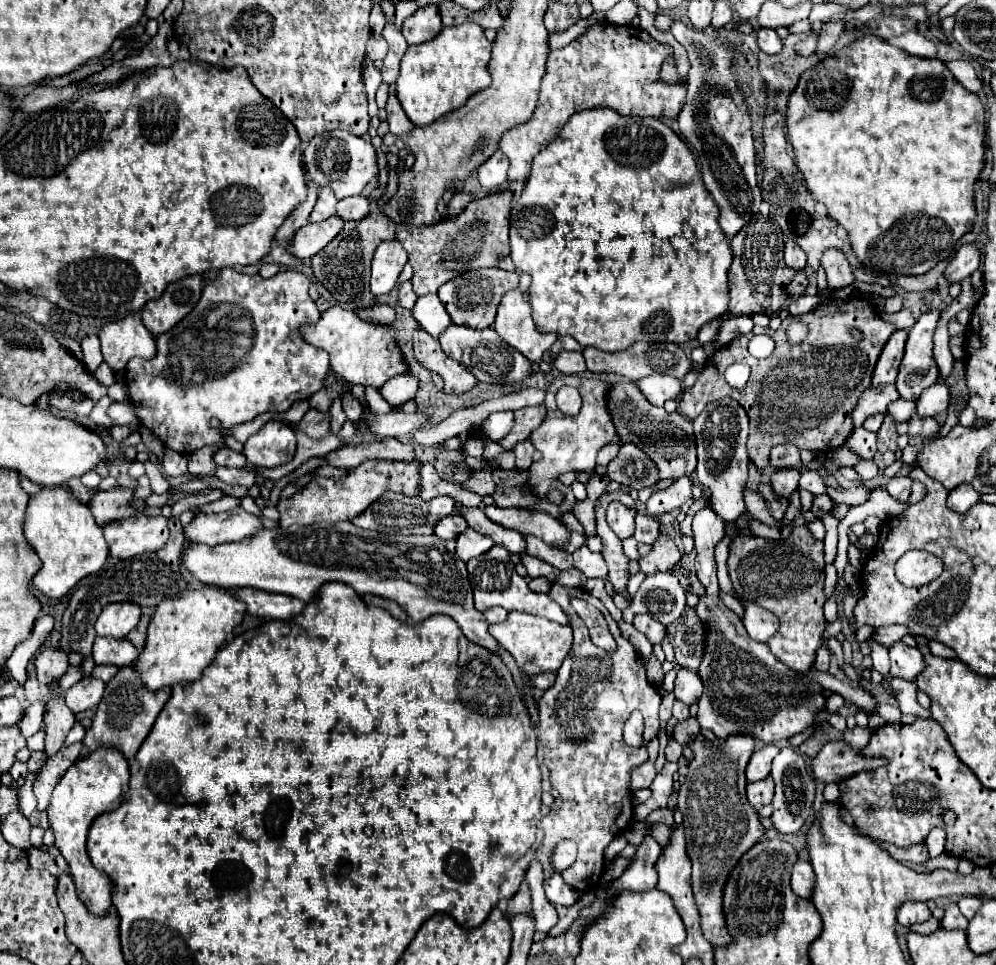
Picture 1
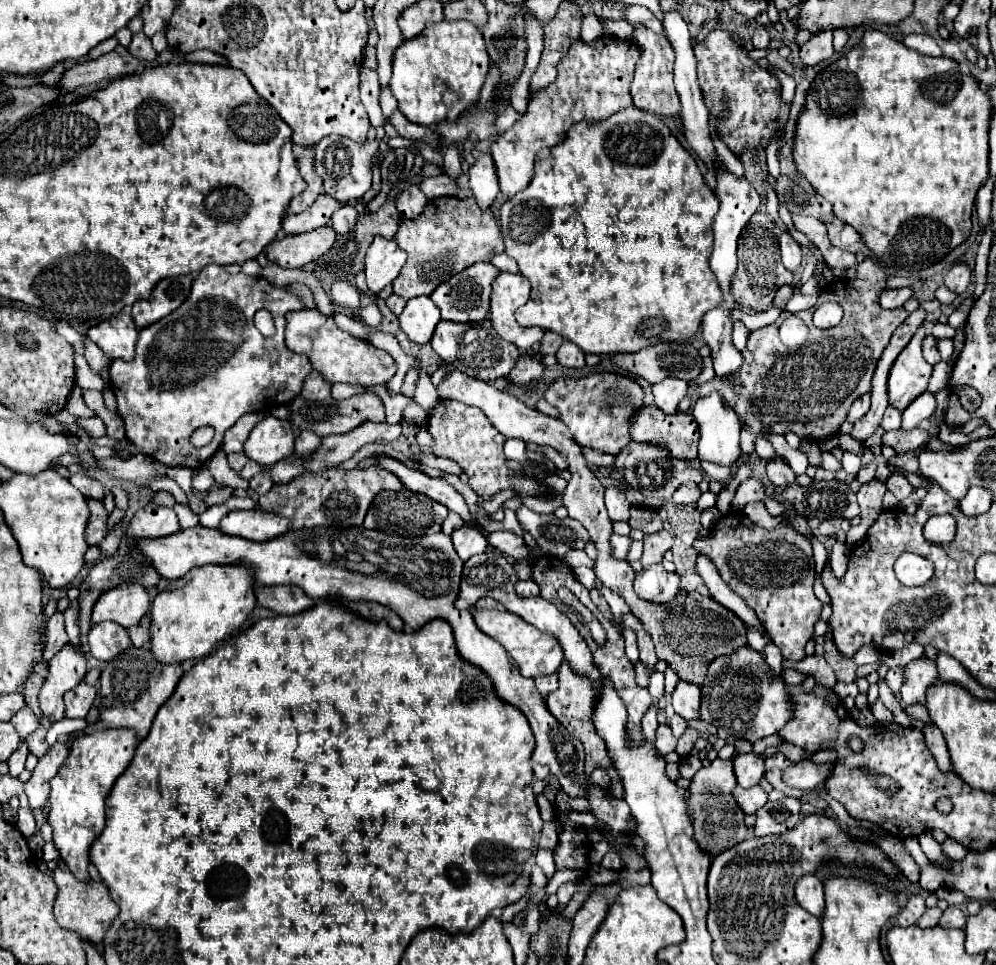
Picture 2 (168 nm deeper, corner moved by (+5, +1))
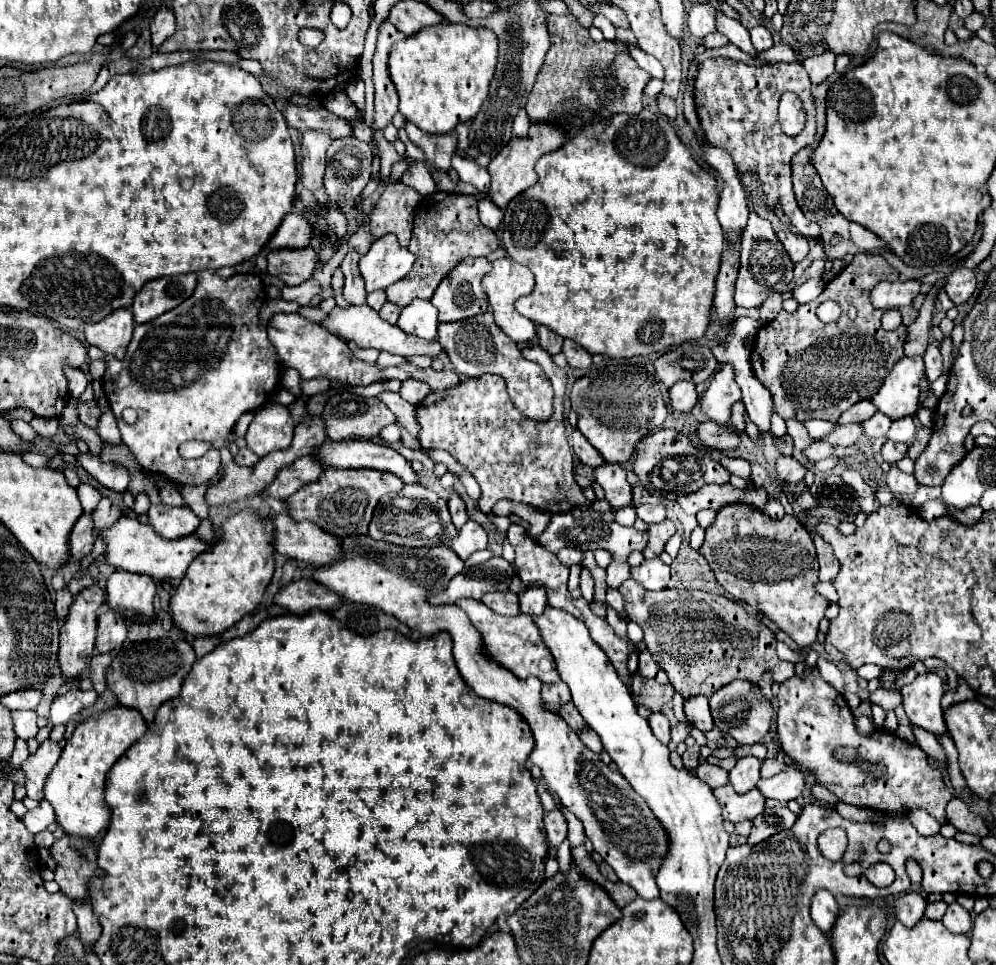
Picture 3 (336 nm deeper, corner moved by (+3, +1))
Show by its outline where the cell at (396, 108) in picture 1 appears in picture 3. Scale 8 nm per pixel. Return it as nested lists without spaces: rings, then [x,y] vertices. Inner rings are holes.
[[[406,122],[404,126],[408,138],[420,146],[426,154],[426,158],[440,170],[450,168],[450,158],[456,152],[456,132],[450,134],[424,134],[424,130],[412,126],[412,122]]]

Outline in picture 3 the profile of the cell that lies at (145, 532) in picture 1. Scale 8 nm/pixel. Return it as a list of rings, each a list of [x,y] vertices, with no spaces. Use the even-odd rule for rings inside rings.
[[[160,504],[160,506],[152,506],[148,510],[148,524],[160,536],[164,536],[168,540],[176,540],[176,538],[194,534],[200,524],[200,518],[188,506],[172,508],[172,506]]]

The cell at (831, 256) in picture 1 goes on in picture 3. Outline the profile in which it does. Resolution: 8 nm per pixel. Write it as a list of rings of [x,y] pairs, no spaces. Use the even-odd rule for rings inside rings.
[[[708,58],[700,64],[700,74],[696,78],[696,112],[700,124],[706,132],[708,142],[714,146],[726,148],[734,158],[736,170],[756,172],[760,176],[766,202],[774,208],[776,200],[782,200],[784,214],[796,226],[796,230],[804,236],[820,236],[820,226],[810,222],[800,206],[796,204],[790,180],[790,160],[792,156],[808,146],[816,134],[816,112],[810,96],[810,78],[802,64],[772,64],[754,68],[732,58]],[[784,92],[794,92],[802,102],[806,102],[808,122],[798,136],[786,136],[778,124],[778,100]]]

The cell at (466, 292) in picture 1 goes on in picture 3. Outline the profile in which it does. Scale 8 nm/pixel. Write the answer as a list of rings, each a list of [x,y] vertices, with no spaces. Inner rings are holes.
[[[466,258],[460,262],[460,266],[456,266],[456,270],[452,270],[452,274],[448,274],[448,278],[444,278],[444,282],[440,282],[436,294],[430,300],[438,308],[440,322],[458,322],[488,312],[488,298],[482,288],[482,278],[488,270],[492,270],[492,262],[486,258]]]

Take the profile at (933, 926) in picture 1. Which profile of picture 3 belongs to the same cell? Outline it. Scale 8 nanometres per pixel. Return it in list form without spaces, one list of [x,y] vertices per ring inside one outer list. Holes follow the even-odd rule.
[[[940,900],[940,902],[930,902],[928,908],[926,908],[924,918],[928,918],[928,920],[942,920],[944,912],[946,912],[946,902],[944,902],[944,900]]]

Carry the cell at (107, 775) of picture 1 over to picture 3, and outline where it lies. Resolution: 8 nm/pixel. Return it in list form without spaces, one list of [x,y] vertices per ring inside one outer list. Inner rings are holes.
[[[114,706],[100,716],[90,716],[76,726],[44,786],[46,800],[54,806],[56,822],[68,836],[94,842],[100,832],[108,828],[110,808],[104,802],[106,774],[120,760],[120,756],[124,756],[124,752],[144,736],[146,730],[148,726],[136,710],[120,710],[120,706]]]

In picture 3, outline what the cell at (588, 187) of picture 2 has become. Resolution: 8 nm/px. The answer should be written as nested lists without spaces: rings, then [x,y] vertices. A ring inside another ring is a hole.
[[[642,108],[640,114],[614,114],[608,120],[598,120],[586,124],[562,148],[544,154],[536,162],[536,174],[540,176],[536,186],[524,190],[516,200],[510,202],[502,226],[502,244],[510,258],[530,268],[536,276],[534,290],[520,298],[514,306],[516,310],[536,324],[544,324],[562,338],[570,338],[584,346],[590,354],[604,354],[610,358],[634,358],[634,356],[652,356],[662,354],[670,346],[678,346],[690,340],[698,340],[710,322],[714,280],[720,268],[720,254],[724,250],[724,232],[716,218],[718,210],[718,190],[716,180],[708,174],[698,162],[690,156],[688,148],[680,142],[670,122],[648,108]]]

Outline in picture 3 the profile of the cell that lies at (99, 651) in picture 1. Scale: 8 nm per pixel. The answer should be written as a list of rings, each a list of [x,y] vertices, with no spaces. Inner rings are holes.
[[[104,610],[98,616],[98,638],[96,638],[96,650],[100,654],[108,654],[116,648],[120,648],[128,638],[128,628],[126,628],[126,620],[112,612],[112,610]]]

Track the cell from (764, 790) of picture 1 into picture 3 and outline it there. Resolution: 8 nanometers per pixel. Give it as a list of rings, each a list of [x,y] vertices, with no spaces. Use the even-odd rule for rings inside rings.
[[[726,784],[722,788],[714,790],[714,796],[722,804],[722,816],[728,822],[740,822],[740,820],[754,820],[758,814],[764,810],[766,798],[758,788],[746,792],[746,794],[736,794],[732,784]]]

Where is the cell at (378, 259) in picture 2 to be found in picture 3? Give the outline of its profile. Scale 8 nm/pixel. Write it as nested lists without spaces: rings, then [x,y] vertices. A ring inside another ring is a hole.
[[[386,234],[372,242],[370,250],[360,258],[360,274],[366,282],[366,292],[386,290],[390,284],[402,280],[414,264],[408,248],[402,248],[394,234]]]

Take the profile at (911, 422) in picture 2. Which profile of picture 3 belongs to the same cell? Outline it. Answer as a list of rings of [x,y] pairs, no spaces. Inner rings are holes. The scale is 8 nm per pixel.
[[[912,416],[894,420],[888,430],[888,440],[894,440],[894,442],[910,442],[914,436],[916,436],[916,426]]]

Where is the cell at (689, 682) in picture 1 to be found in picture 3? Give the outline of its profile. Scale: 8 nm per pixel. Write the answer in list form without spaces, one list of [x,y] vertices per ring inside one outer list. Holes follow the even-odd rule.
[[[692,696],[684,700],[684,714],[686,718],[700,730],[712,730],[712,716],[708,708],[708,698],[704,696]]]

